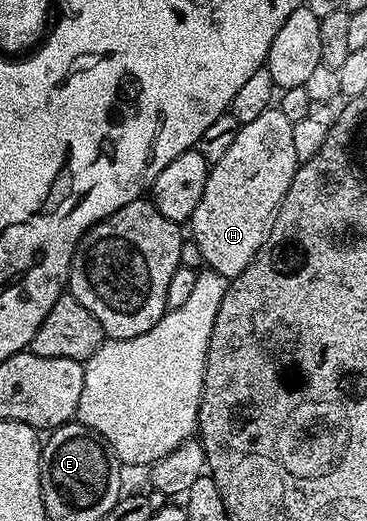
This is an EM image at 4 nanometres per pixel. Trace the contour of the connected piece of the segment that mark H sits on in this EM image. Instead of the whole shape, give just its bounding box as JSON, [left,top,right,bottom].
[191,107,297,279]

